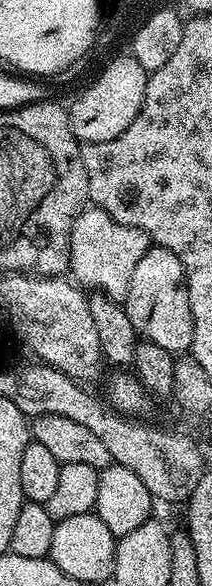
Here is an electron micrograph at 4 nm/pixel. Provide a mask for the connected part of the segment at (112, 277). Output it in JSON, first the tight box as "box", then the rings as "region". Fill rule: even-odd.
{"box":[69,207,150,303],"region":[[[87,207],[77,216],[71,231],[69,273],[78,286],[103,293],[112,301],[121,303],[131,287],[131,274],[150,247],[149,236],[143,230],[119,223],[107,211]]]}

